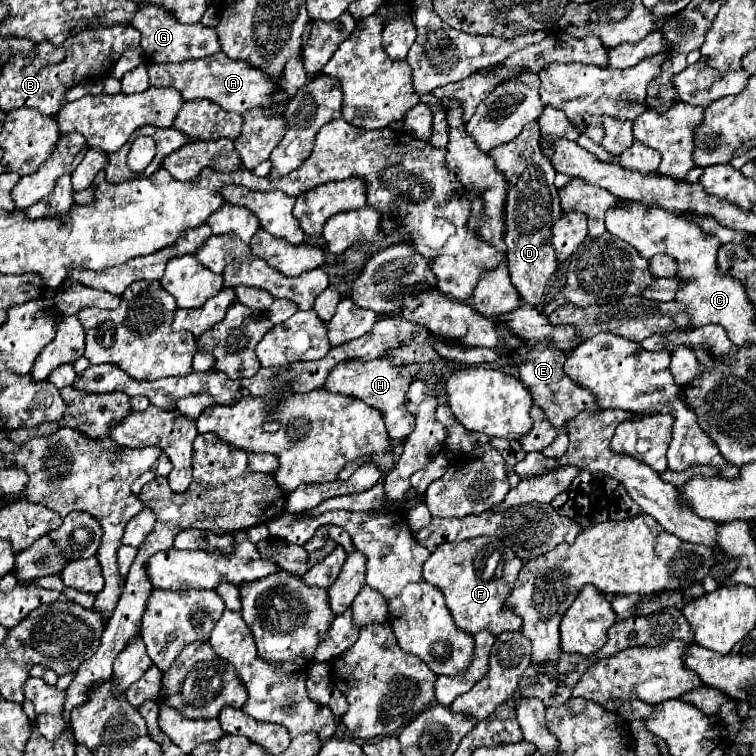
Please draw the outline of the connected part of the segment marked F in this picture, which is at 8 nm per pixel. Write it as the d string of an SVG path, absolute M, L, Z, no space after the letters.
M476 537L462 543L440 543L424 563L424 579L444 593L446 607L462 631L470 635L478 631L500 635L504 631L520 631L522 627L522 619L506 605L506 597L522 567L522 559L500 539Z

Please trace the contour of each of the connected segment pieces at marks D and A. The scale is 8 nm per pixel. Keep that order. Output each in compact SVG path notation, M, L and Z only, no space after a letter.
M528 123L522 133L502 147L494 147L488 155L494 159L498 171L502 171L510 183L506 203L504 203L504 223L506 223L506 245L508 245L508 269L512 285L516 287L520 299L532 307L540 303L544 285L556 269L556 251L550 243L552 225L562 215L558 189L554 187L554 167L538 153L538 123Z
M224 53L210 55L206 59L190 59L182 63L150 63L148 65L150 85L158 87L174 87L182 93L184 101L194 99L210 99L218 103L226 111L244 113L252 107L270 107L270 81L258 69L250 69L250 65L242 61L232 61Z

